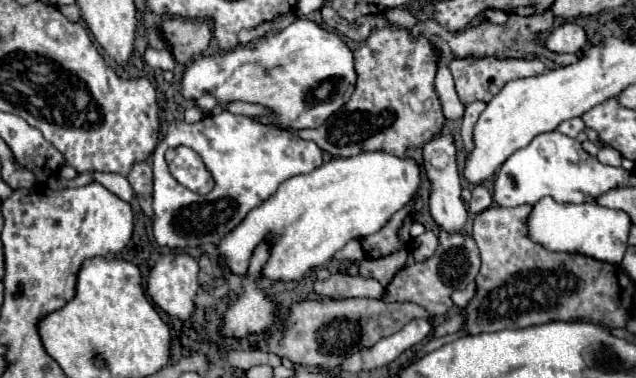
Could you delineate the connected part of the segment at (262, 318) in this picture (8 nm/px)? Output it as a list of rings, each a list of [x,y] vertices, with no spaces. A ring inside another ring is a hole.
[[[260,243],[250,259],[248,275],[244,277],[244,293],[228,307],[224,315],[222,335],[226,337],[246,337],[250,333],[262,333],[274,323],[276,305],[268,299],[268,295],[256,285],[260,279],[260,269],[270,257],[270,245]]]

